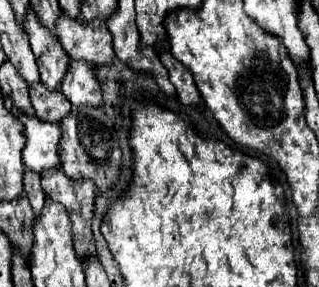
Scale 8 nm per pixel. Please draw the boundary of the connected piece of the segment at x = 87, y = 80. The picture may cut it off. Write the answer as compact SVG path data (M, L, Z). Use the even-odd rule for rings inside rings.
M87 64L69 66L67 76L63 78L61 92L73 106L91 106L91 108L103 106L103 92L99 80L95 78L93 68L87 68Z

